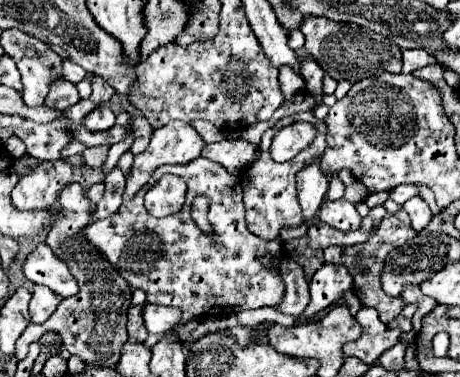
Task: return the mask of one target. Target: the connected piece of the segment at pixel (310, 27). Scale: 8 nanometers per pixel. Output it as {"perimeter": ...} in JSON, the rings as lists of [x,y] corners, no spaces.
{"perimeter":[[[306,16],[300,30],[306,36],[306,52],[322,66],[322,70],[328,76],[332,76],[338,82],[348,80],[350,84],[354,84],[362,78],[378,76],[382,72],[398,74],[402,68],[400,48],[394,46],[394,42],[390,42],[388,38],[382,38],[382,34],[374,34],[372,30],[366,30],[362,26]]]}

